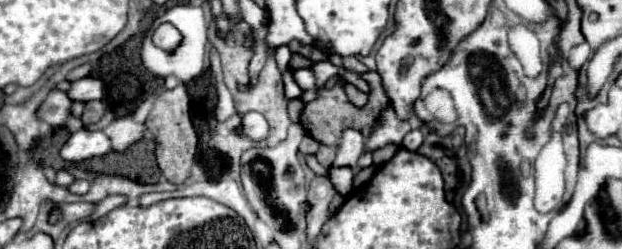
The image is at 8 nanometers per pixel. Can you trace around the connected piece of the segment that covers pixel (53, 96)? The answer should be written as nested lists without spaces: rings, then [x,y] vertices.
[[[51,91],[47,101],[39,107],[39,117],[53,127],[63,125],[71,117],[73,101],[65,91]]]

